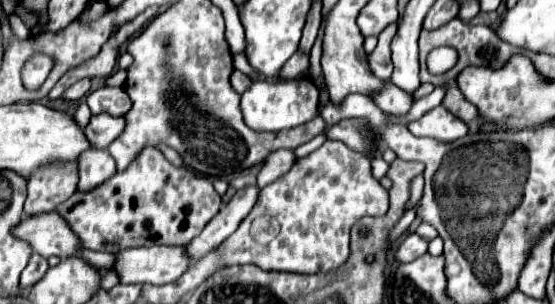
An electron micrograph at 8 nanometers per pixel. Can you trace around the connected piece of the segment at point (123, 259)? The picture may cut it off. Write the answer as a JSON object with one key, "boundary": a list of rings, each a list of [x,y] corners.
{"boundary":[[[130,247],[120,249],[114,257],[112,269],[124,285],[166,285],[190,267],[184,247]]]}

